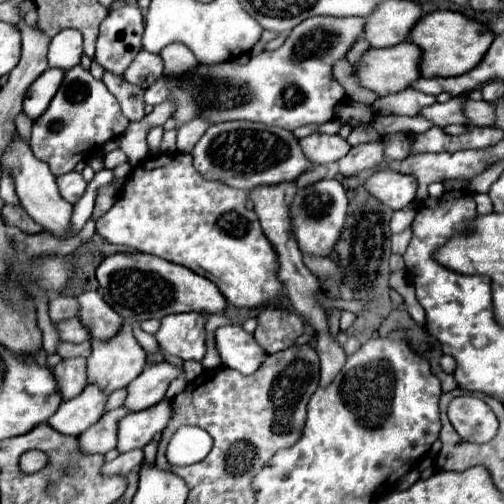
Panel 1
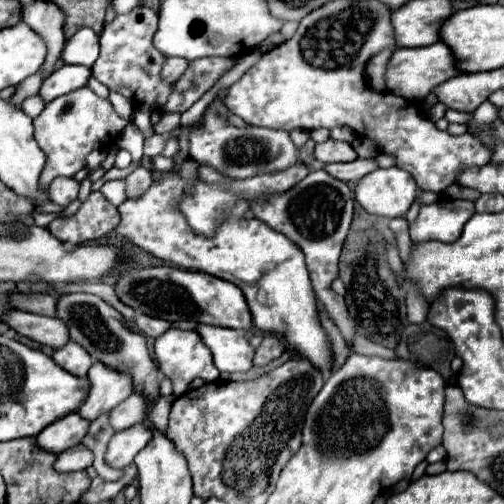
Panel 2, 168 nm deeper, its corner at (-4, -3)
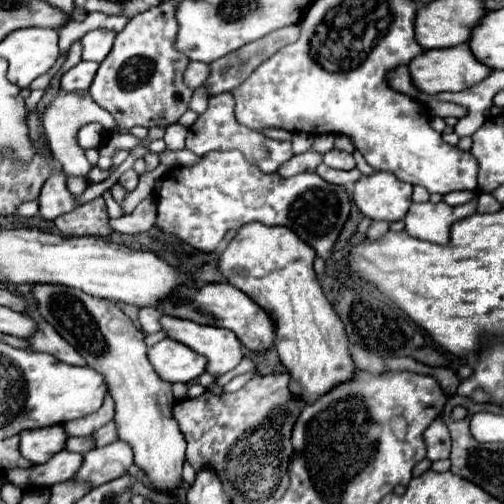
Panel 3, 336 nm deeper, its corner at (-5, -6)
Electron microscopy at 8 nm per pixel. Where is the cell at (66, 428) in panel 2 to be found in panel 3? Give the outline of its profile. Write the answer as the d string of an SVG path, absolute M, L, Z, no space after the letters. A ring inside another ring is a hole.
M52 425L44 429L34 429L34 431L22 431L20 433L20 453L40 465L46 463L52 455L64 449L66 445L66 431L62 425Z

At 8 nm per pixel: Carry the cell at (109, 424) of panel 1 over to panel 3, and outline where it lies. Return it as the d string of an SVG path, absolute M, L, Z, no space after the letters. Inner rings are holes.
M60 451L48 463L34 465L30 469L6 471L2 483L12 483L16 487L52 487L56 483L72 479L78 473L78 467L82 467L82 455Z

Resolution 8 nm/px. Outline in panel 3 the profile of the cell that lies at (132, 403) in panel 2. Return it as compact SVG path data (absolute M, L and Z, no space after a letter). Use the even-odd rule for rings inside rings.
M108 423L106 427L100 427L96 433L94 433L94 441L96 441L96 447L104 447L108 443L112 443L116 439L116 423Z

